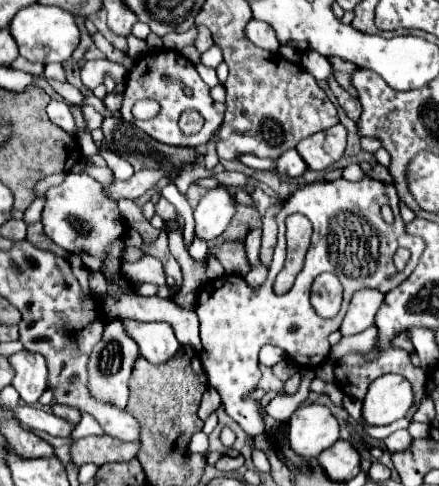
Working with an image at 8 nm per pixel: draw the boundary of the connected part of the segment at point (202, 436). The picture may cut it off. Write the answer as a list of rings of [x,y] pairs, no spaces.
[[[200,431],[195,433],[189,443],[189,450],[193,453],[204,454],[209,447],[208,435]]]

